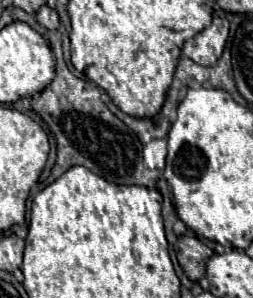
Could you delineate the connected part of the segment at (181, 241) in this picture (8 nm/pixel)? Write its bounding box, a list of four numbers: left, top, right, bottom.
[178,234,214,280]

